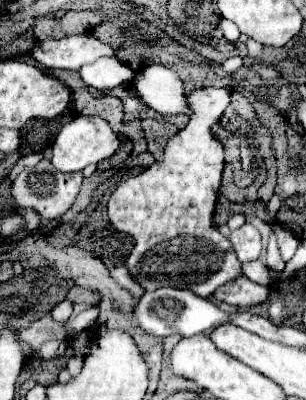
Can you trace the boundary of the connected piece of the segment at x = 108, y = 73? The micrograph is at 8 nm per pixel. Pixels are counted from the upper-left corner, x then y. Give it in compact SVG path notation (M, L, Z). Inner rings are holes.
M102 57L94 63L82 65L78 73L88 87L94 87L98 91L108 91L132 81L132 69L126 63L110 57Z

